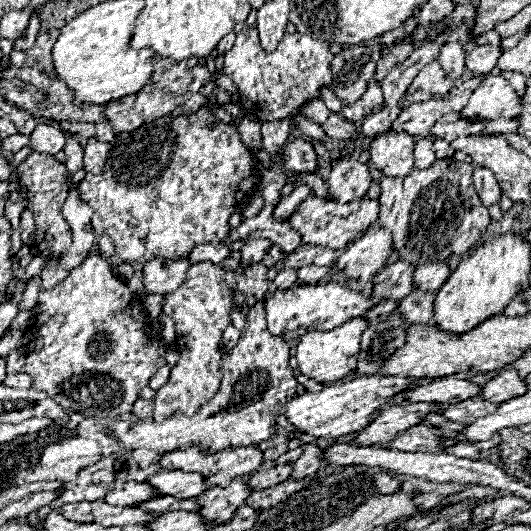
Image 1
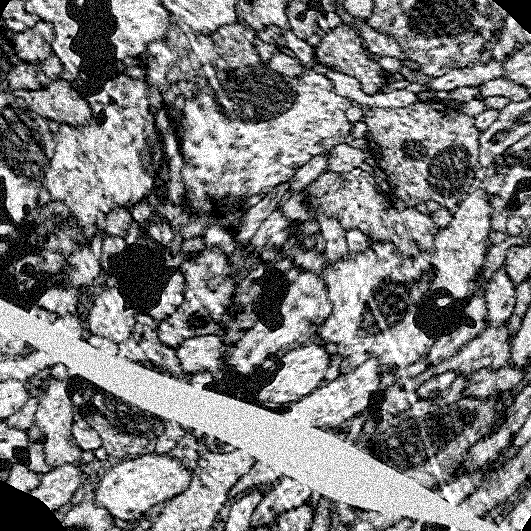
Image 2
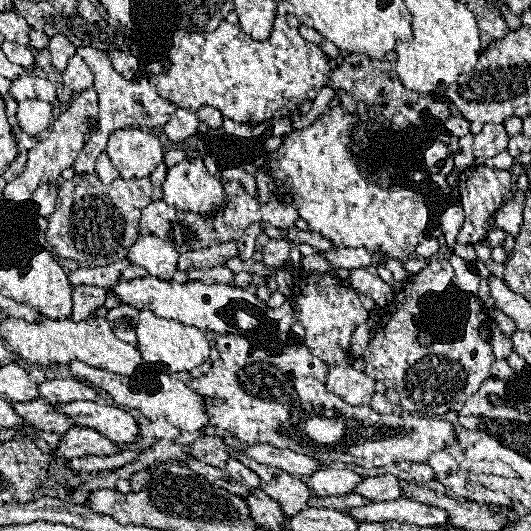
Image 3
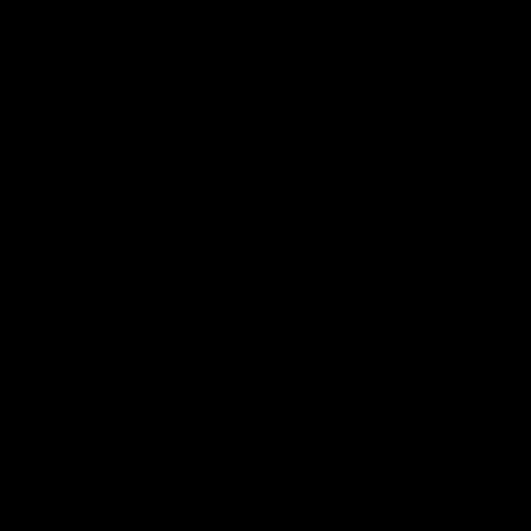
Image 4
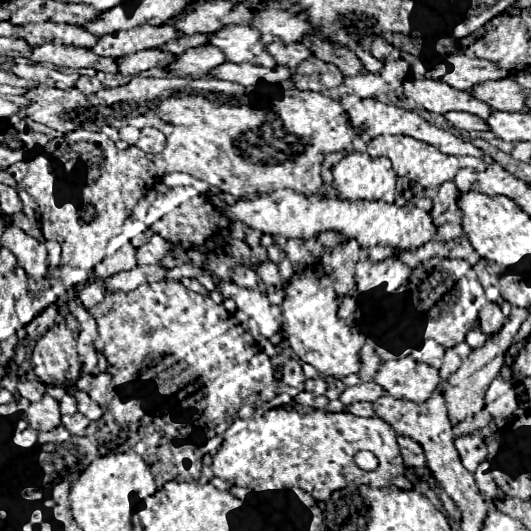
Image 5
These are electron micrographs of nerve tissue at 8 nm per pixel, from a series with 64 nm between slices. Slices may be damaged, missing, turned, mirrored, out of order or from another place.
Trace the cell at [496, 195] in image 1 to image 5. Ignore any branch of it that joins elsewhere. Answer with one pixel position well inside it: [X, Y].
[490, 318]

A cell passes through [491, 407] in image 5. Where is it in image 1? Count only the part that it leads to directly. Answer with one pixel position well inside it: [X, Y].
[495, 100]

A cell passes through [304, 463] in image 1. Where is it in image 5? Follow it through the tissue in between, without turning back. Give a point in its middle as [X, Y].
[314, 75]

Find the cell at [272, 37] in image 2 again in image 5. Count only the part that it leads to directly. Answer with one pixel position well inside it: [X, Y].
[75, 422]

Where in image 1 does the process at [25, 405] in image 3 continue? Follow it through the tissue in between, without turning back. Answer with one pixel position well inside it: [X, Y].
[461, 413]

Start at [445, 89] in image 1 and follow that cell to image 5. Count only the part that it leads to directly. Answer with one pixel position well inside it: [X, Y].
[471, 450]

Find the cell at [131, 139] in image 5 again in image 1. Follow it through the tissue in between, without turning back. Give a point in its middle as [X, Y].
[142, 408]

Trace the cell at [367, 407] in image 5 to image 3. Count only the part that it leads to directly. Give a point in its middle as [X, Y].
[184, 124]

